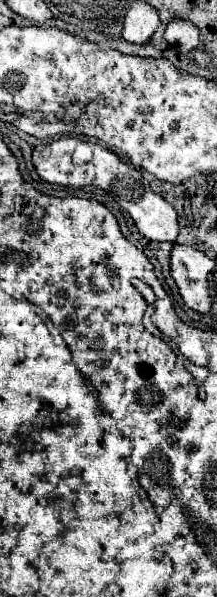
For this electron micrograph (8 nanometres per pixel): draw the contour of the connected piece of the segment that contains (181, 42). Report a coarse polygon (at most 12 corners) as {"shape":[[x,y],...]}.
{"shape":[[172,19],[164,39],[182,53],[198,45],[200,31],[186,19]]}

